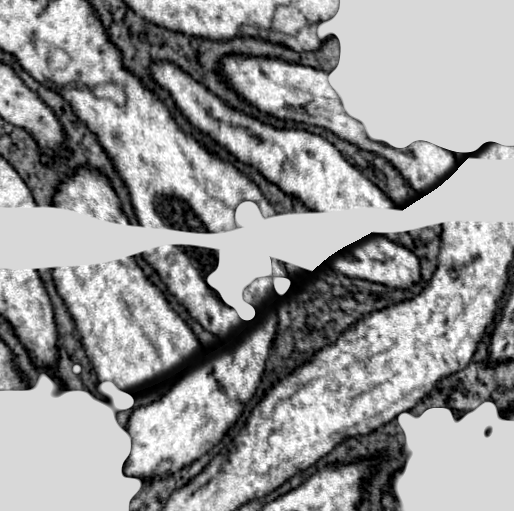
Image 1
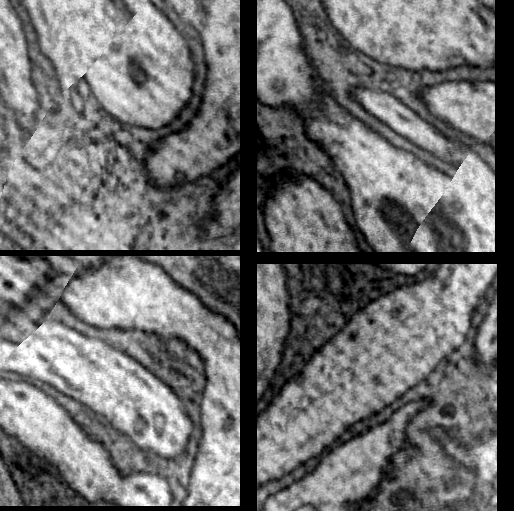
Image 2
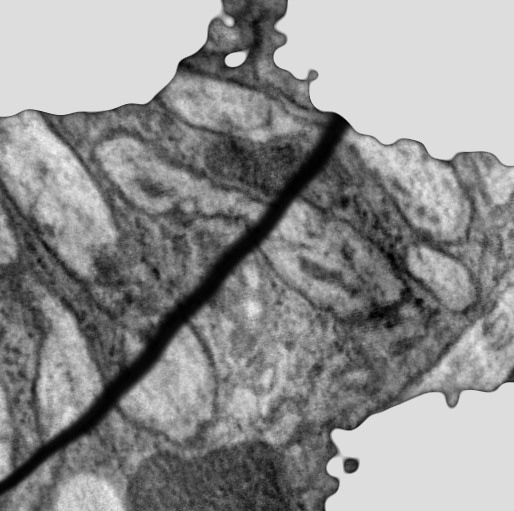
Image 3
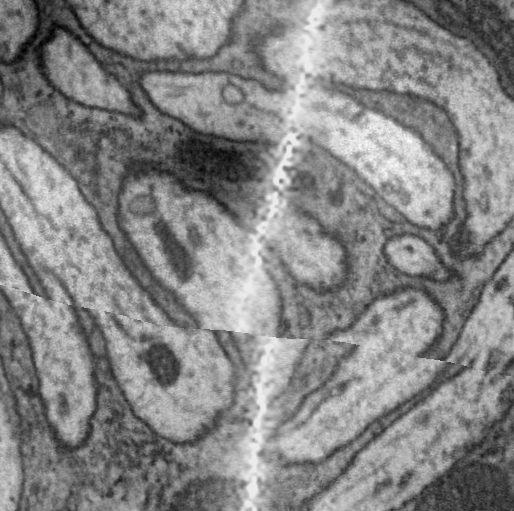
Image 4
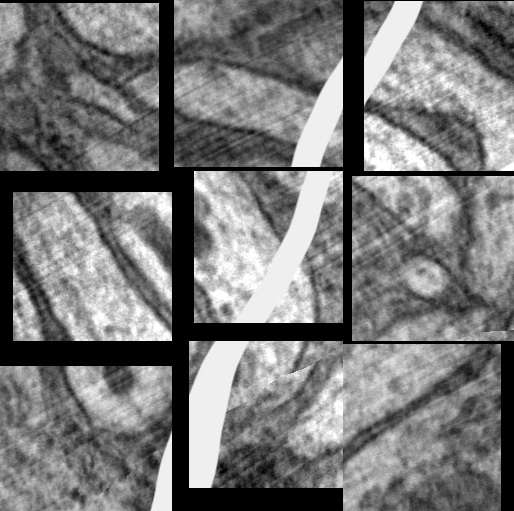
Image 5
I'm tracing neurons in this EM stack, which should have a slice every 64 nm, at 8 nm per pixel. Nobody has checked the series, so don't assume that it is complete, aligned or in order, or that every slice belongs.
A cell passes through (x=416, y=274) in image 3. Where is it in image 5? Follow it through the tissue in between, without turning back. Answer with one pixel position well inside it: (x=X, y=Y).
(x=427, y=278)

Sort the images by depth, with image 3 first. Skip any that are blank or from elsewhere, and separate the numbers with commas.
3, 4, 5, 2, 1

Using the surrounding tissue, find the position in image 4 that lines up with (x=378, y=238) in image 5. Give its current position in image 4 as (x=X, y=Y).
(x=360, y=212)

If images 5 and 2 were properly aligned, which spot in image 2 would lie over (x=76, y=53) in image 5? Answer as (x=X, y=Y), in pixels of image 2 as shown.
(x=343, y=60)

